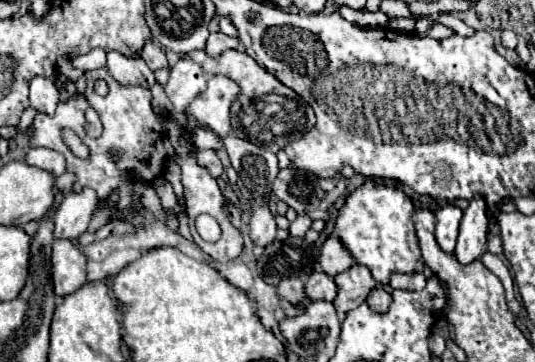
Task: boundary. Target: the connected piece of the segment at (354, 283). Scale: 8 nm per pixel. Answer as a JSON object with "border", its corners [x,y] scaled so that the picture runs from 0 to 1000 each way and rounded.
{"border":[[[664,729],[649,751],[630,757],[626,779],[634,785],[634,818],[626,823],[622,840],[641,867],[649,856],[660,856],[671,840],[679,840],[690,801],[697,801],[705,790],[705,779],[693,762],[693,751],[686,746],[686,735],[675,735],[675,729]]]}

